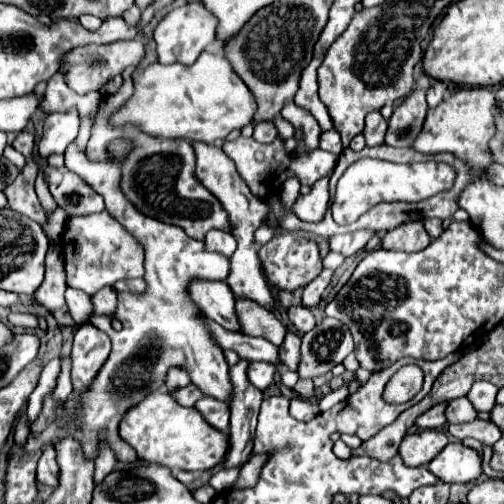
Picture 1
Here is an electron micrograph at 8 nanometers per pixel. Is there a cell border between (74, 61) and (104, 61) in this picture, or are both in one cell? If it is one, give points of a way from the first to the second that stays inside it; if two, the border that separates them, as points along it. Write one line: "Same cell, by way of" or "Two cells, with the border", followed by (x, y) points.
Same cell, by way of (89, 58)

